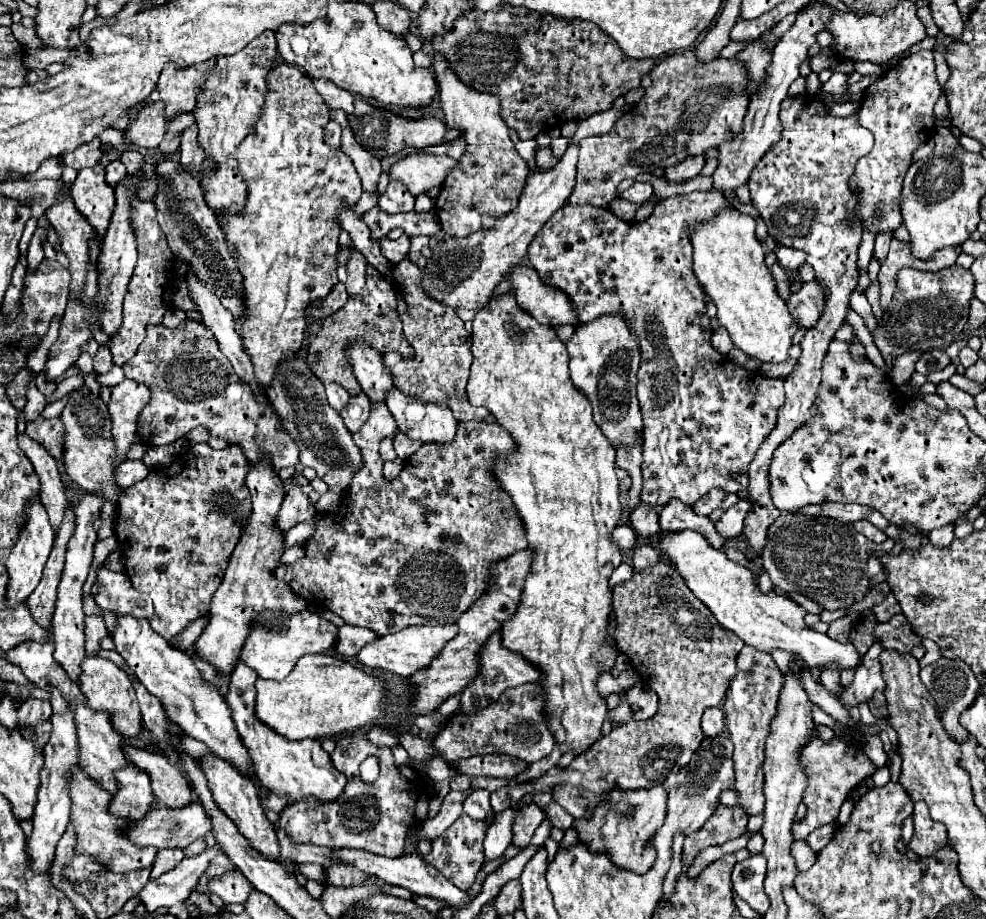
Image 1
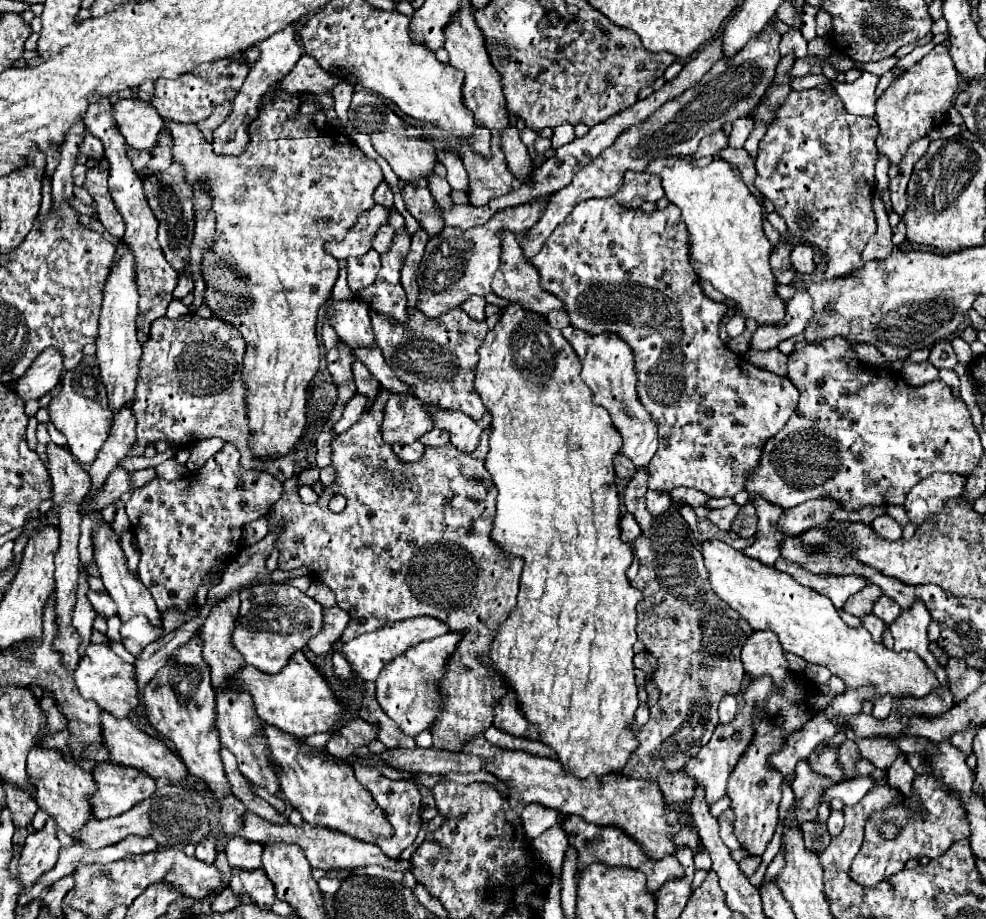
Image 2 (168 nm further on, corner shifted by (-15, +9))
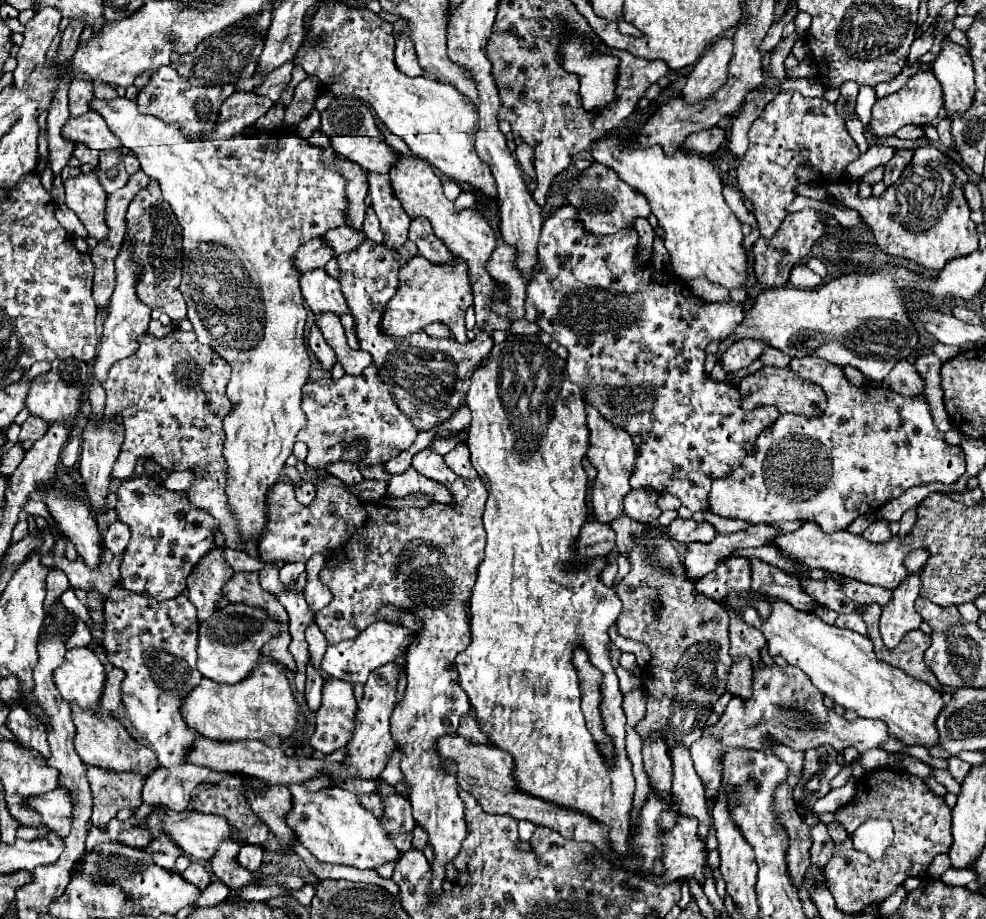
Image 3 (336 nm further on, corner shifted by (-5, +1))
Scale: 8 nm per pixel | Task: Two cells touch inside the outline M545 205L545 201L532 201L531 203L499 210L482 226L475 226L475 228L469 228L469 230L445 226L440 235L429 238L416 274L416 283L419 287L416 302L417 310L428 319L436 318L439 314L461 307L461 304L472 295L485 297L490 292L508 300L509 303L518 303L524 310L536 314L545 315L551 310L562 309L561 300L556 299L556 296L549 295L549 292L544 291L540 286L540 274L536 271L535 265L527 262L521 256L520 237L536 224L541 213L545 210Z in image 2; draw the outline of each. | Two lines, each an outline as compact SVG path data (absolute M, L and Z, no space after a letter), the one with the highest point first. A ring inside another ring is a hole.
M532 201L508 209L499 210L486 224L464 230L445 226L440 235L429 238L416 274L419 294L416 308L426 318L461 307L468 297L485 297L491 292L491 281L500 266L502 231L522 237L528 232L545 210L545 201Z
M502 231L500 239L500 266L491 281L491 292L504 300L508 300L509 303L518 303L524 310L536 314L545 315L551 310L562 309L561 300L556 299L556 296L549 295L549 292L544 291L540 286L540 274L536 271L535 265L527 262L521 256L520 236L515 235L513 232Z

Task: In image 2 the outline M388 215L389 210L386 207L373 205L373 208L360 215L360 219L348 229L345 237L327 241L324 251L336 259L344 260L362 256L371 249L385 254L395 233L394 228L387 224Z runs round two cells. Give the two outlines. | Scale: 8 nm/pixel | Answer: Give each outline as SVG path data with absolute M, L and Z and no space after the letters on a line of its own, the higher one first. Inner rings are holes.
M379 204L373 205L360 219L356 221L345 237L333 239L324 244L324 251L336 259L347 260L348 257L358 257L371 250L372 238L381 224L387 223L389 210Z
M387 223L381 224L376 229L374 238L372 238L371 249L380 254L385 254L388 251L389 244L392 244L393 233L395 233L394 228L389 227Z

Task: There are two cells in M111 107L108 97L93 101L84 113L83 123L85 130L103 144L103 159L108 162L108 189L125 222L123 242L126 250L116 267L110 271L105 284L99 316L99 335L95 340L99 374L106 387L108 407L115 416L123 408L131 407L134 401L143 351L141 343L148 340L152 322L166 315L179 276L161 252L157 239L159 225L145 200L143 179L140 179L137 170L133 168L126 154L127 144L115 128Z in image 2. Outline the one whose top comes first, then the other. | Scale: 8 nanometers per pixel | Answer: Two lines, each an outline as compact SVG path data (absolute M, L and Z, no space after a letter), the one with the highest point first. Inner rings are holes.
M101 97L98 101L93 101L84 113L83 123L85 130L96 136L103 144L103 159L108 162L108 189L125 222L123 242L134 255L135 277L139 295L136 317L137 340L143 343L148 340L152 322L166 315L168 305L173 300L172 293L177 286L179 276L161 252L157 239L159 225L153 216L152 209L148 206L148 201L145 200L143 179L140 179L137 170L133 168L126 154L127 144L115 128L111 107L112 104L108 97Z
M126 247L122 258L120 258L116 267L110 271L104 287L99 316L99 335L98 339L95 340L99 374L104 387L106 387L108 407L110 407L113 416L123 408L131 407L135 398L139 362L143 351L141 343L137 340L138 299L134 255Z

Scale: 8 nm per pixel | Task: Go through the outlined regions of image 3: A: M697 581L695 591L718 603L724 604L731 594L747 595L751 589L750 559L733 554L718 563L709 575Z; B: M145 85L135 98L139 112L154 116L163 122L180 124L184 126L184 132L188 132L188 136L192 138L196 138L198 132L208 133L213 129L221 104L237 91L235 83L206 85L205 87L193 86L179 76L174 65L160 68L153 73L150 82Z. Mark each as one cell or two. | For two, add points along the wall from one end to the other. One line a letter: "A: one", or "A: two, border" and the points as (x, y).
A: one
B: one

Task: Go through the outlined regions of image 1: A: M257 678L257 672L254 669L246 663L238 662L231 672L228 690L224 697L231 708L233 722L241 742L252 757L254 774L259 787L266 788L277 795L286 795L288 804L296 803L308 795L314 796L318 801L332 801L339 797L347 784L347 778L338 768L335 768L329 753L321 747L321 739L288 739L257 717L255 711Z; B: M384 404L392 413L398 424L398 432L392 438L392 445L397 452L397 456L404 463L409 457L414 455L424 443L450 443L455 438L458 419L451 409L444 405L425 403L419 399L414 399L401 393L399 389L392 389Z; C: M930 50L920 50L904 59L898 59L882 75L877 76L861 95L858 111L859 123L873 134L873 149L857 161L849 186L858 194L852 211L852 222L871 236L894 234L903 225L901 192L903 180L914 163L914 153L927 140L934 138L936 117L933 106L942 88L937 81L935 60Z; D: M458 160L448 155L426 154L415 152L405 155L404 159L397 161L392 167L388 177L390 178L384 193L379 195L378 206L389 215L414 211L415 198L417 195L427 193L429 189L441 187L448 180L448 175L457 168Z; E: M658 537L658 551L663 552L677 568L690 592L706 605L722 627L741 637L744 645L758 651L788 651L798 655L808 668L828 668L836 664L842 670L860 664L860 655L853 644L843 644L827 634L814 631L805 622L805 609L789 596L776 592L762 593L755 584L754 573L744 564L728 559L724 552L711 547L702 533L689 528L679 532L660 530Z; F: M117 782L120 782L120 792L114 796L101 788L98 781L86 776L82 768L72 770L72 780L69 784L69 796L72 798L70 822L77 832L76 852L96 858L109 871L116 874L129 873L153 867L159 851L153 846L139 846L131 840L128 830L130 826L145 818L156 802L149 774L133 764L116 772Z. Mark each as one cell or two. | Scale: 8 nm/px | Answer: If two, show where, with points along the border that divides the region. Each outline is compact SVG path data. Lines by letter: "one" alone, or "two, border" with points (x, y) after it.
A: one
B: two, border (398, 431), (400, 430), (409, 438), (423, 443)
C: one
D: two, border (390, 180), (398, 179), (415, 196)
E: one
F: two, border (114, 796), (110, 800), (108, 810), (116, 815), (129, 816), (136, 821)

